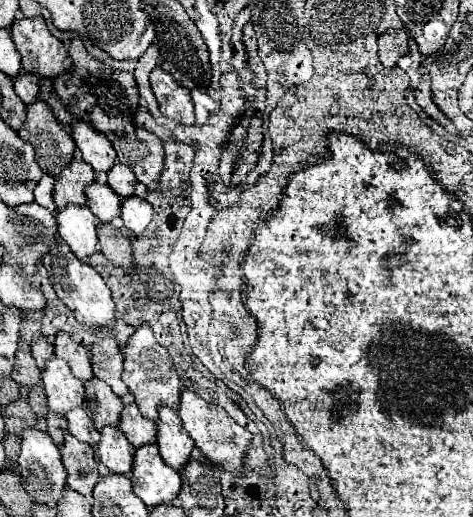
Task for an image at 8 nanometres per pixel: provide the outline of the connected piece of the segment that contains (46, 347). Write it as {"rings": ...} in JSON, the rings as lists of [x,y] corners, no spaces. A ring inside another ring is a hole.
{"rings":[[[40,336],[40,338],[34,338],[32,340],[32,344],[30,344],[30,348],[32,348],[32,356],[34,356],[34,360],[36,360],[36,366],[42,370],[42,366],[46,364],[46,358],[50,358],[50,356],[54,356],[54,352],[52,352],[52,344],[50,344],[50,340],[46,338],[46,336]]]}

